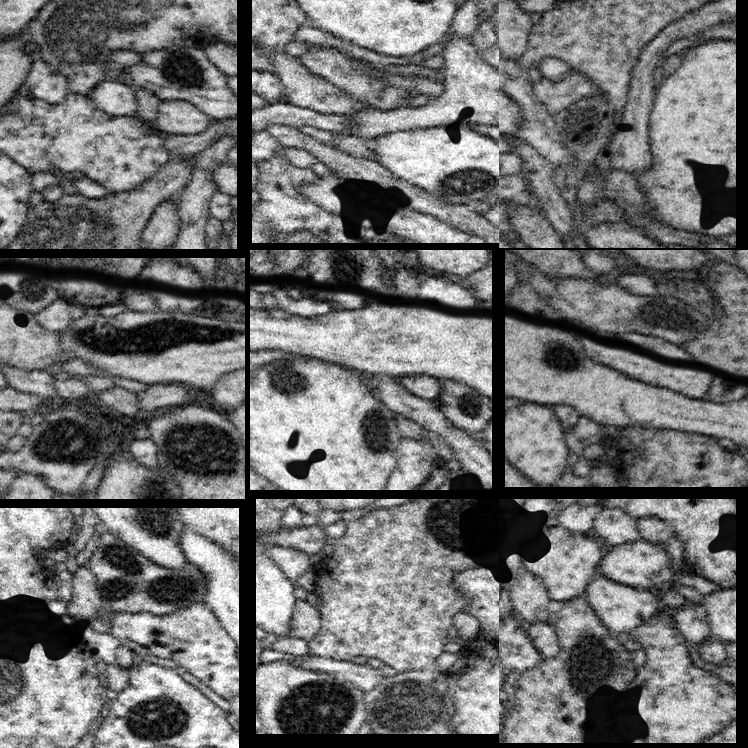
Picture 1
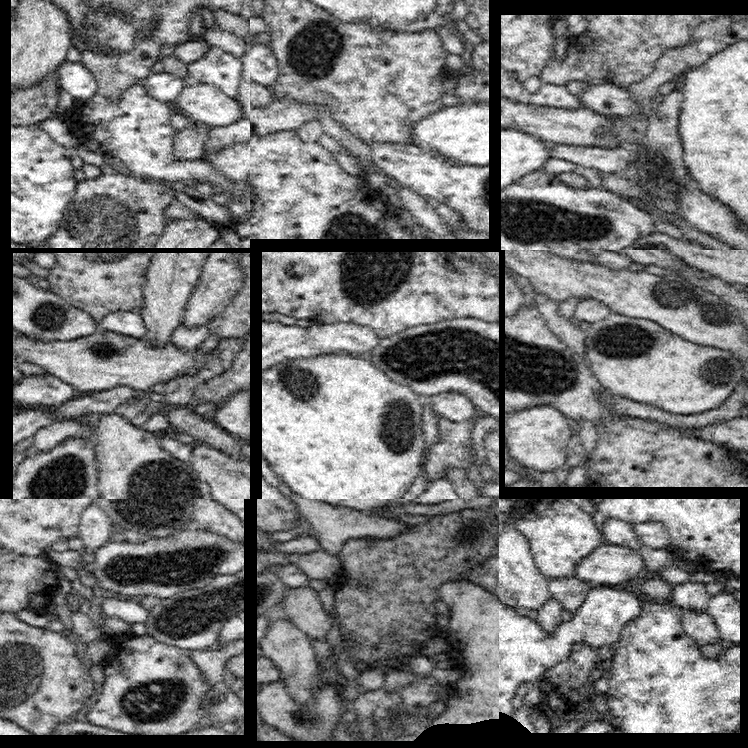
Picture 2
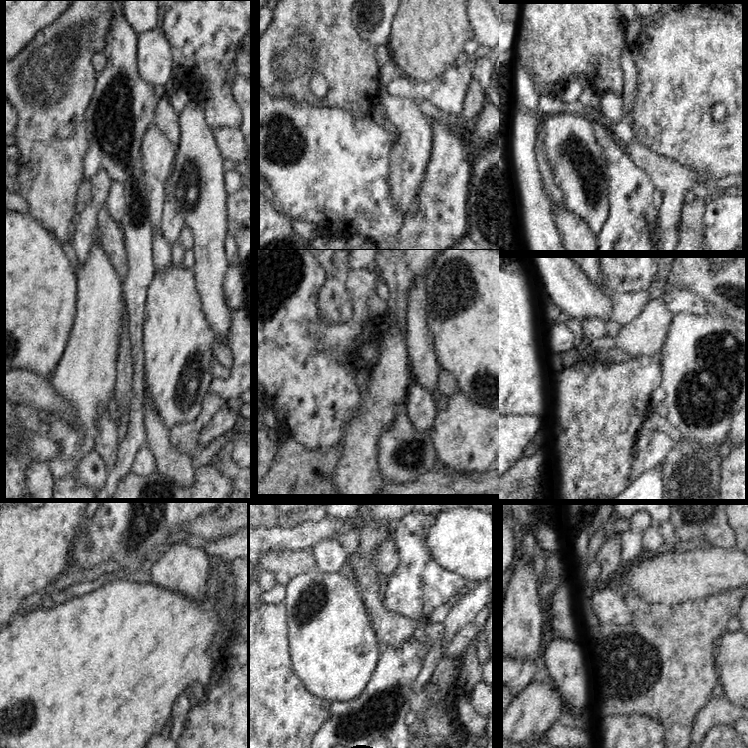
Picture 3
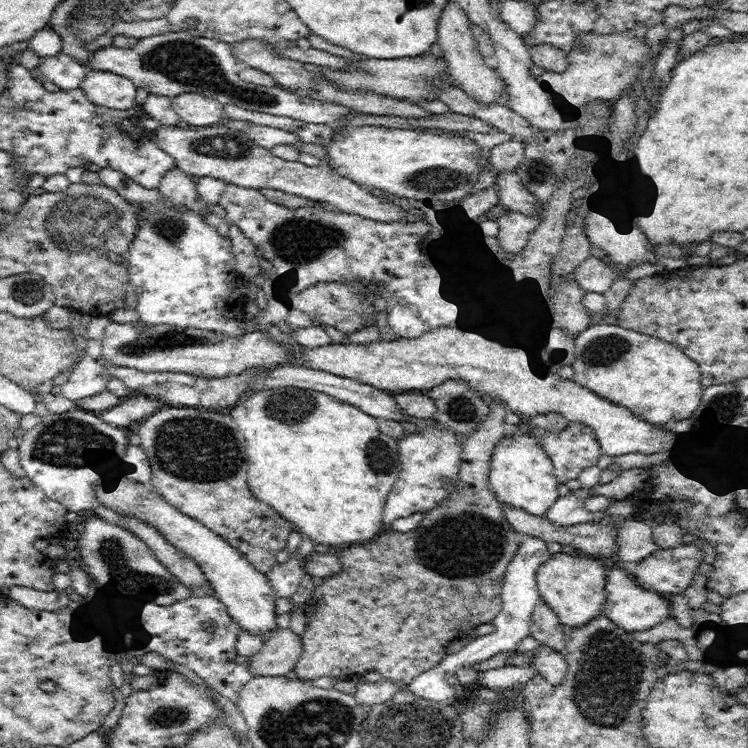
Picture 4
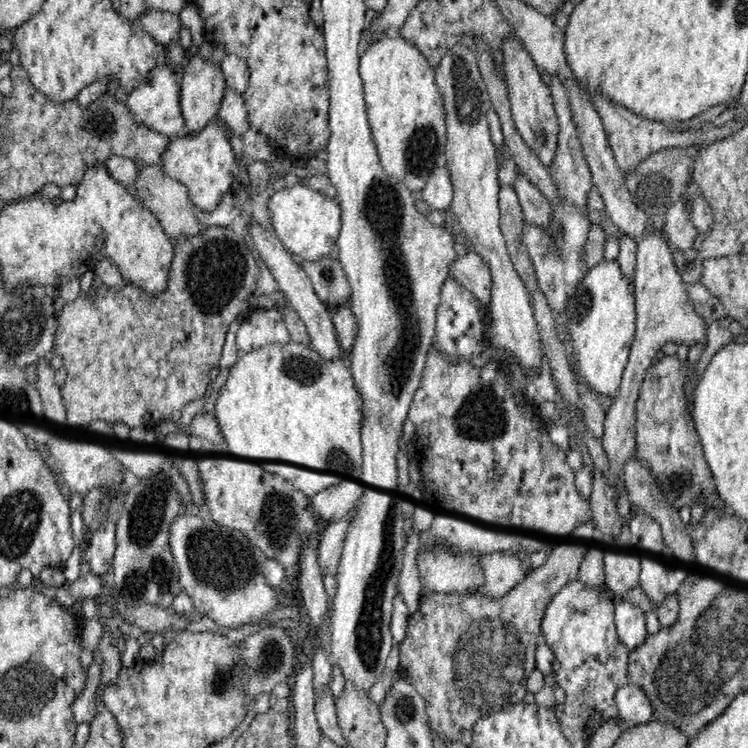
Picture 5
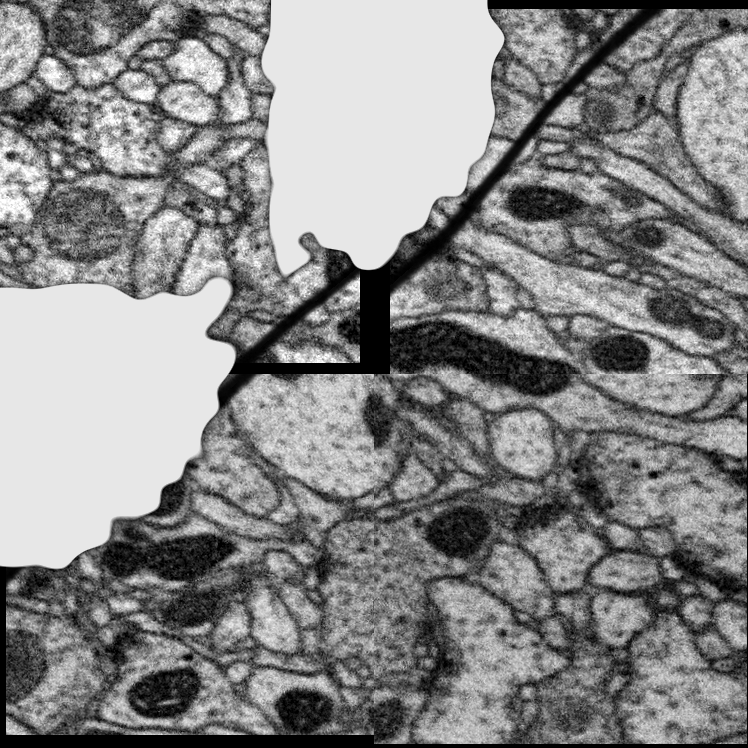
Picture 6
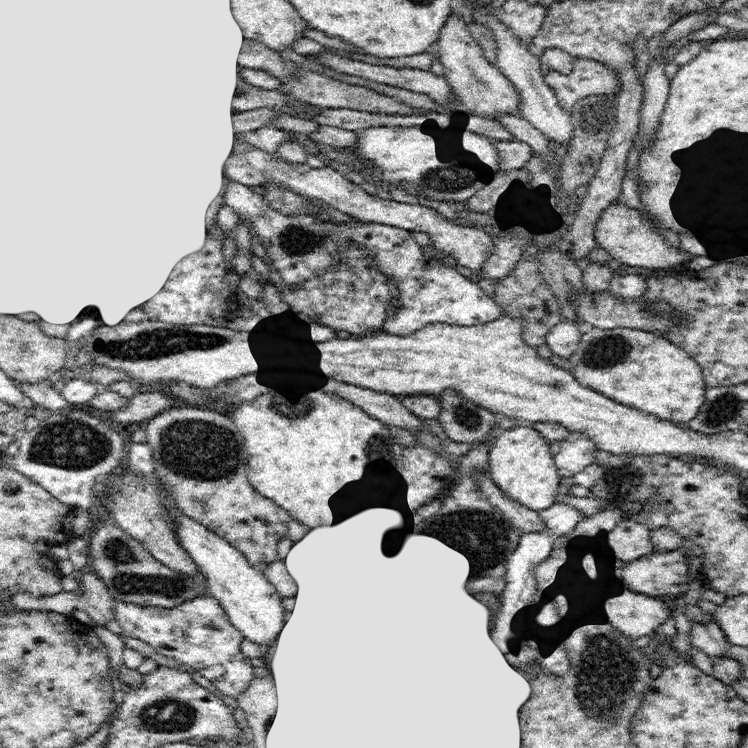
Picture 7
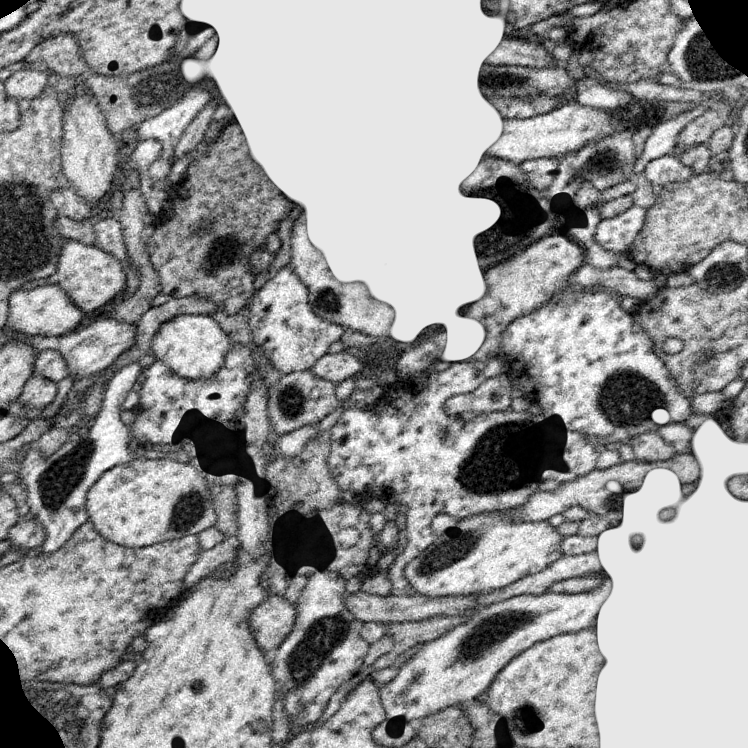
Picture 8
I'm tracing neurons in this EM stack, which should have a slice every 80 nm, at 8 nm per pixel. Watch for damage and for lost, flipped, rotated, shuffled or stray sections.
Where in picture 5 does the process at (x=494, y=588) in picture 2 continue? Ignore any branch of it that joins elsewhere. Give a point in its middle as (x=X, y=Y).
(x=169, y=201)

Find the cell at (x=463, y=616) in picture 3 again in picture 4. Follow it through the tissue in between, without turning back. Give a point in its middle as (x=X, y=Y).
(x=567, y=510)

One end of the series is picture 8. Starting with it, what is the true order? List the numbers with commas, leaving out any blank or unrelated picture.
8, 3, 4, 7, 1, 5, 6, 2

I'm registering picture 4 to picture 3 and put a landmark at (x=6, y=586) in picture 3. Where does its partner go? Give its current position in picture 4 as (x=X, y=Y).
(x=645, y=49)

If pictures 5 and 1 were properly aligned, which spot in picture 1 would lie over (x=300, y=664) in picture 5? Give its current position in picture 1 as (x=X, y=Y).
(x=63, y=409)

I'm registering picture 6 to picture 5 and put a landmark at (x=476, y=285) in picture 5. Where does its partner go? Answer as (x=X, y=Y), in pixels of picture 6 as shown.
(x=488, y=276)

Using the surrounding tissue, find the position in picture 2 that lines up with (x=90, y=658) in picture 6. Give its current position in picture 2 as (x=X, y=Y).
(x=85, y=665)

